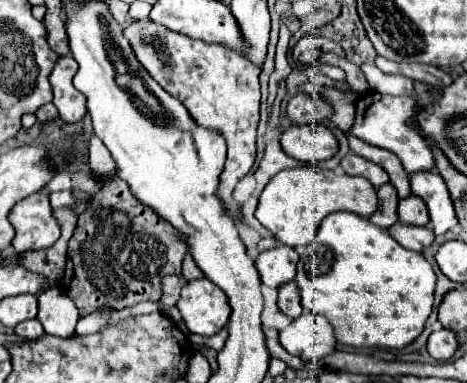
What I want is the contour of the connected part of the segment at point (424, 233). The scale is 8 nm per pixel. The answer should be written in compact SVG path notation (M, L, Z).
M394 223L388 233L406 249L412 251L424 251L426 247L432 245L434 241L434 231L430 227L418 227L418 225L404 225L404 223Z

